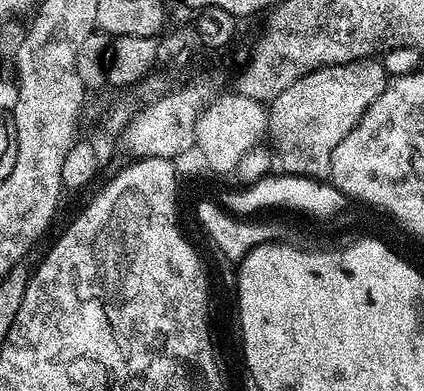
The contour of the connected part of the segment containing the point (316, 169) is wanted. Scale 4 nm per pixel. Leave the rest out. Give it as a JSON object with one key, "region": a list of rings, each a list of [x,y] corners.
{"region":[[[369,57],[320,67],[291,82],[269,102],[267,108],[266,133],[276,153],[276,163],[280,166],[277,168],[286,175],[327,180],[332,173],[330,157],[338,141],[352,131],[352,126],[378,93],[382,93],[389,78],[383,62]]]}

